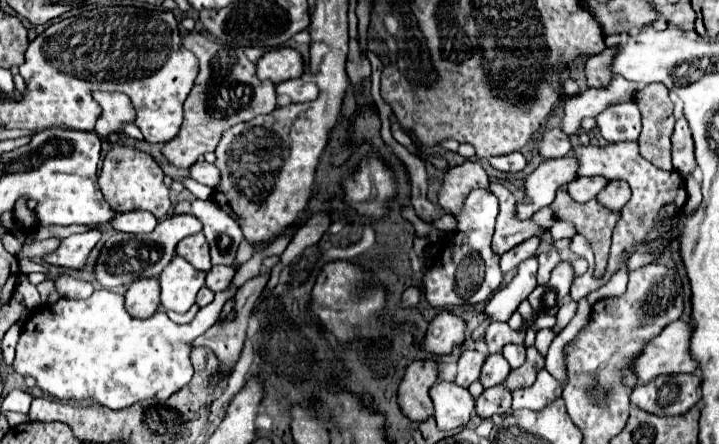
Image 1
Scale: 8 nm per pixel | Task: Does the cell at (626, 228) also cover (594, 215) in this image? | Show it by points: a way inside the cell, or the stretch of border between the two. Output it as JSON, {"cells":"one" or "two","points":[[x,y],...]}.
{"cells":"two","points":[[601,271],[606,268],[609,260],[612,234],[618,220],[621,218],[620,211]]}

